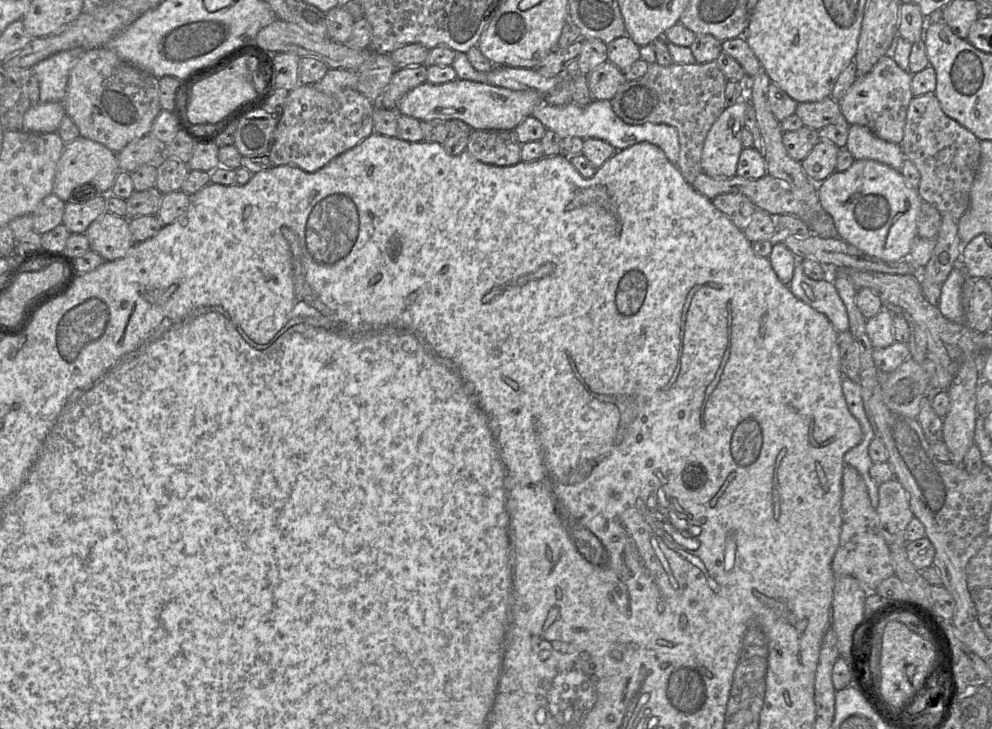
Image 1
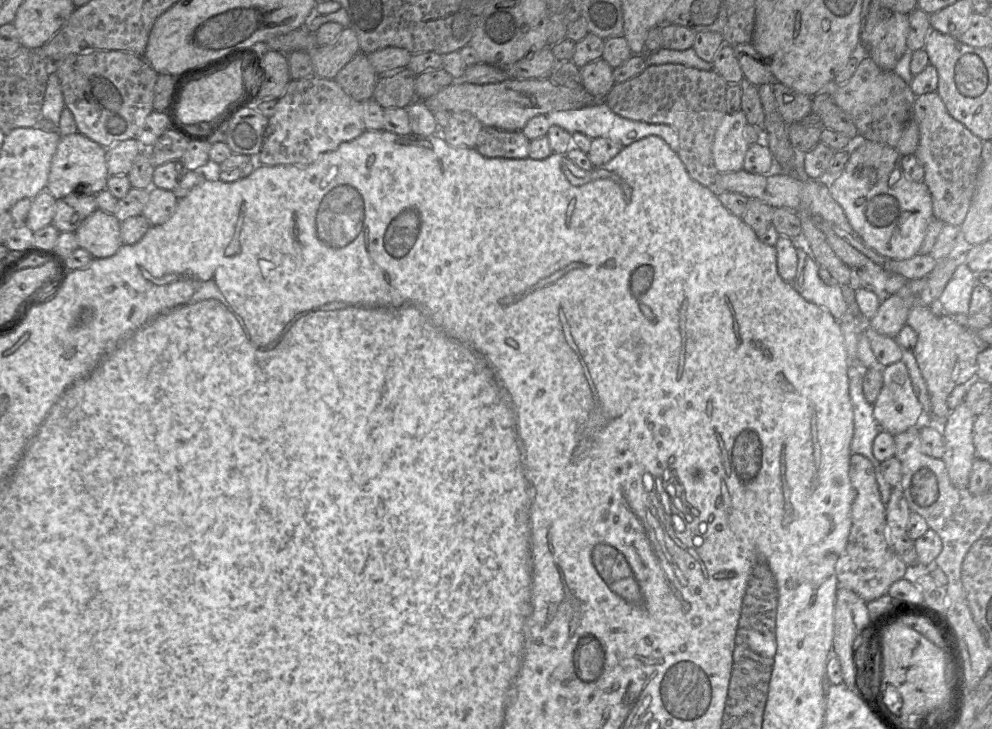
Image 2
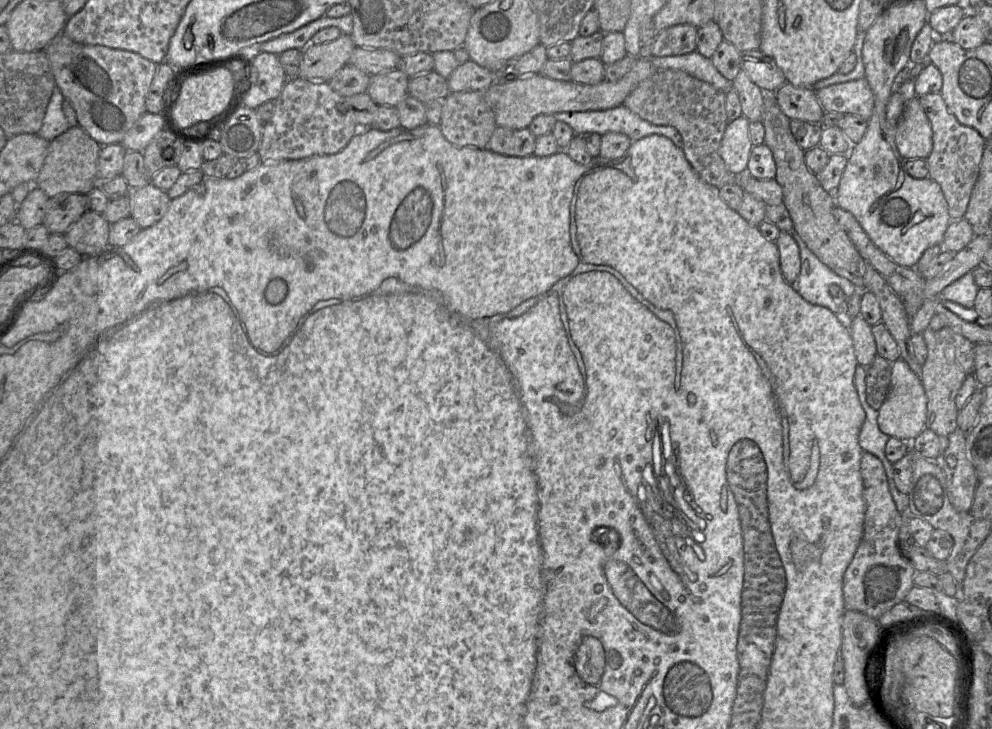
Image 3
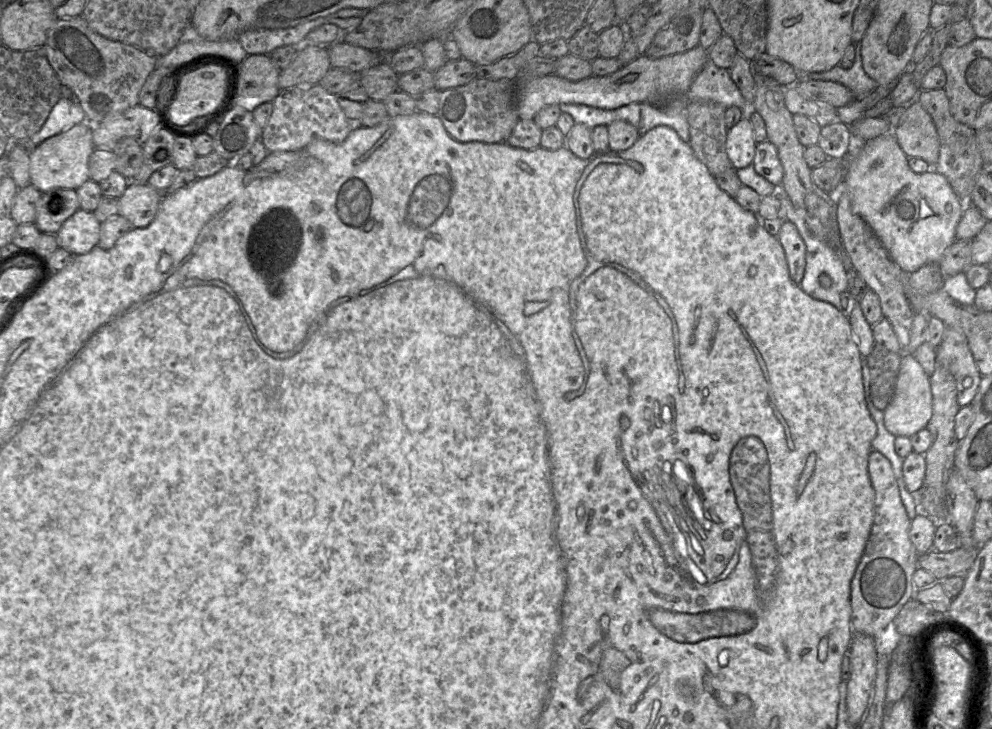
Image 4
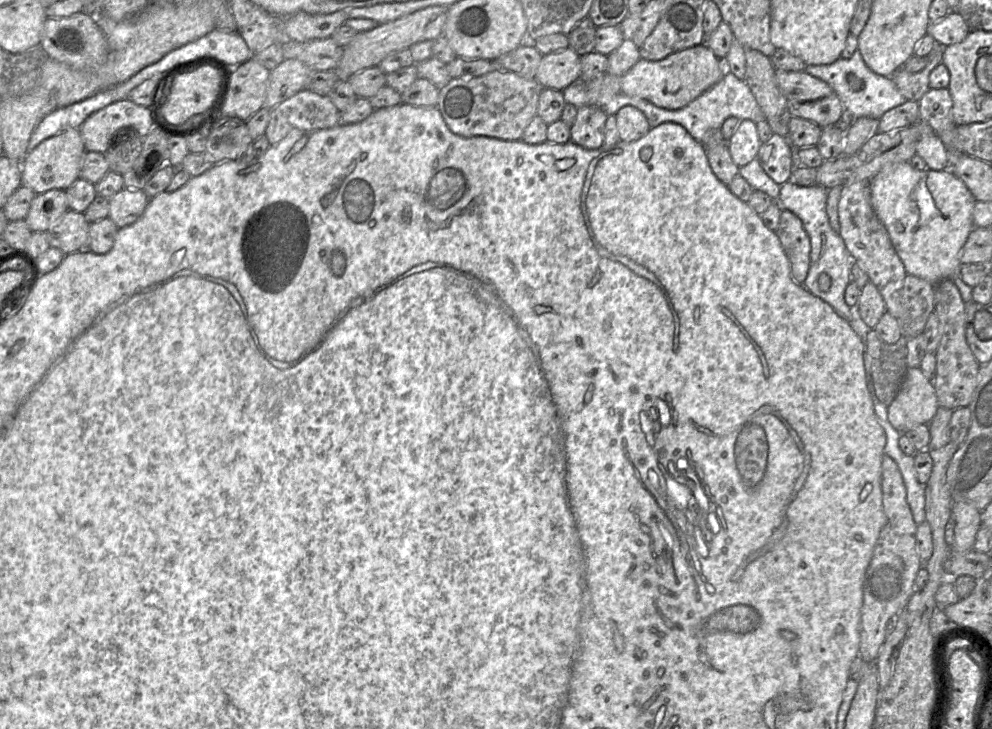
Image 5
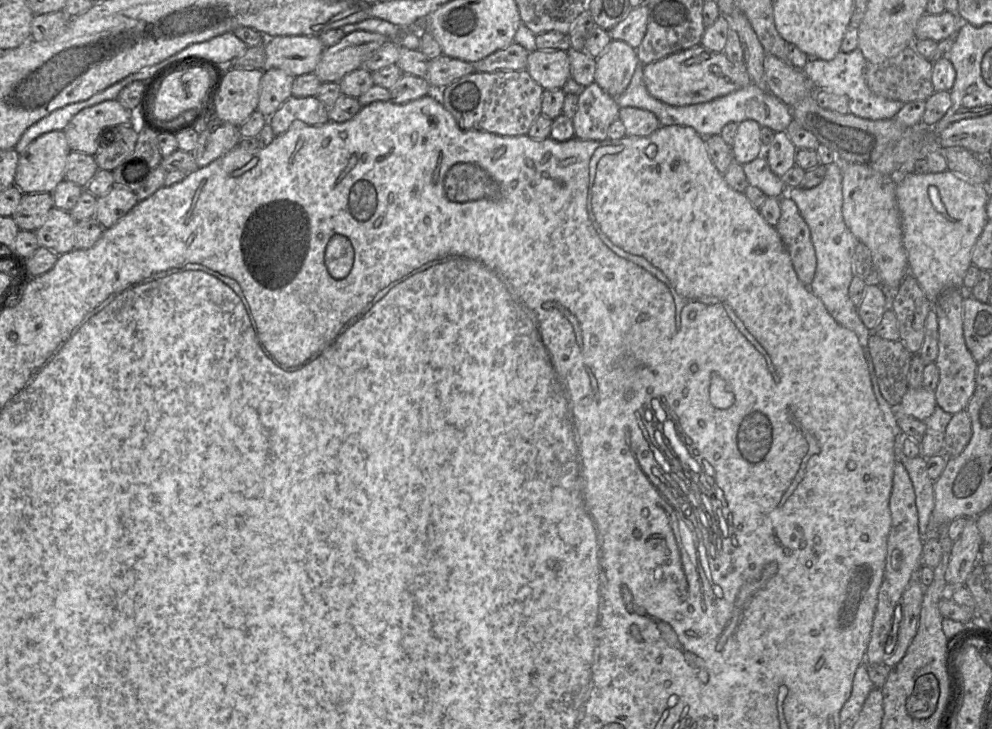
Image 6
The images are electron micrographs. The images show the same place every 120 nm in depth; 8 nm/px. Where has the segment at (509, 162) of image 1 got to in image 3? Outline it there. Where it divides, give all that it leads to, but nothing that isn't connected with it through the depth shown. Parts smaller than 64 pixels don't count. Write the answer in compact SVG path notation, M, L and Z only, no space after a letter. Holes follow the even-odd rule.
M497 126L485 149L506 156L531 156L536 138L528 128L507 129Z

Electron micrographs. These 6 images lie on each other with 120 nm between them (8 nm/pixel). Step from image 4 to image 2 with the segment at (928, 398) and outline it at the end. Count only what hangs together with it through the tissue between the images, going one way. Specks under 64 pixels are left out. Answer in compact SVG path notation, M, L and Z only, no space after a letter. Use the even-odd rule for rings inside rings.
M899 361L882 369L883 385L873 414L878 426L890 434L897 435L910 428L919 428L927 418L910 379L904 362Z

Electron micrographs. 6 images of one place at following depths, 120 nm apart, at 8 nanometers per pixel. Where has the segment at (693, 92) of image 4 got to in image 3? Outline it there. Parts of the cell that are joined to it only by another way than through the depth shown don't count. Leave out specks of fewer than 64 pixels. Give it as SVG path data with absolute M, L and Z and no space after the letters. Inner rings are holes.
M697 50L673 56L650 55L649 60L657 69L682 70L725 93L732 88L732 82L720 74L712 60L704 57Z

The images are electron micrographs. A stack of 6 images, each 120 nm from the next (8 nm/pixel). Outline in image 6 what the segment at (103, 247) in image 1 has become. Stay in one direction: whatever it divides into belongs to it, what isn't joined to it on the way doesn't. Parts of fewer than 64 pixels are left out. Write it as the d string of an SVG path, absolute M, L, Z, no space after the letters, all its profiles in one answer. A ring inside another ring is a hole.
M53 207L44 223L35 231L39 247L45 247L58 256L74 249L76 220L70 211Z

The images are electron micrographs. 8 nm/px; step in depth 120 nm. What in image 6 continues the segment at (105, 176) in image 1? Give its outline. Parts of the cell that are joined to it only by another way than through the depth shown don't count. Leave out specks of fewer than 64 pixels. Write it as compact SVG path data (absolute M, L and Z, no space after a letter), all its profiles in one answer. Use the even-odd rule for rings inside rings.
M63 131L45 133L19 154L15 185L23 194L51 193L65 180L71 150Z

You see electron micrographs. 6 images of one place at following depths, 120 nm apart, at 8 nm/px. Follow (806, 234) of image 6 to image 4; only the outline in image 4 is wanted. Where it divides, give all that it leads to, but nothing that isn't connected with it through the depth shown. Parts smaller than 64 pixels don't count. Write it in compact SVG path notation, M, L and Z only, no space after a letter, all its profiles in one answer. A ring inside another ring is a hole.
M784 220L777 238L785 251L790 277L799 285L806 266L805 242L796 225L789 220Z

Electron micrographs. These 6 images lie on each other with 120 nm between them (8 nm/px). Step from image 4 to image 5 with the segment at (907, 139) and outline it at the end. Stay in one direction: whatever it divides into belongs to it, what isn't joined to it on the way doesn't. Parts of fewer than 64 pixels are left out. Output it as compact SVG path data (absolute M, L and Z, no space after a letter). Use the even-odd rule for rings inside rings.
M916 122L920 128L920 138L916 144L916 155L922 157L931 170L949 169L948 152L935 131L925 122Z

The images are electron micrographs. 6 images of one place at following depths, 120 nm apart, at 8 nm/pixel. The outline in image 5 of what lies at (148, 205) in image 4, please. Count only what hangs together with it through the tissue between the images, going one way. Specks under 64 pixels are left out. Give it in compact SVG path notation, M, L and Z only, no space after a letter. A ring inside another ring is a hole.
M122 188L110 200L109 218L119 227L125 227L143 214L149 197L143 189Z

